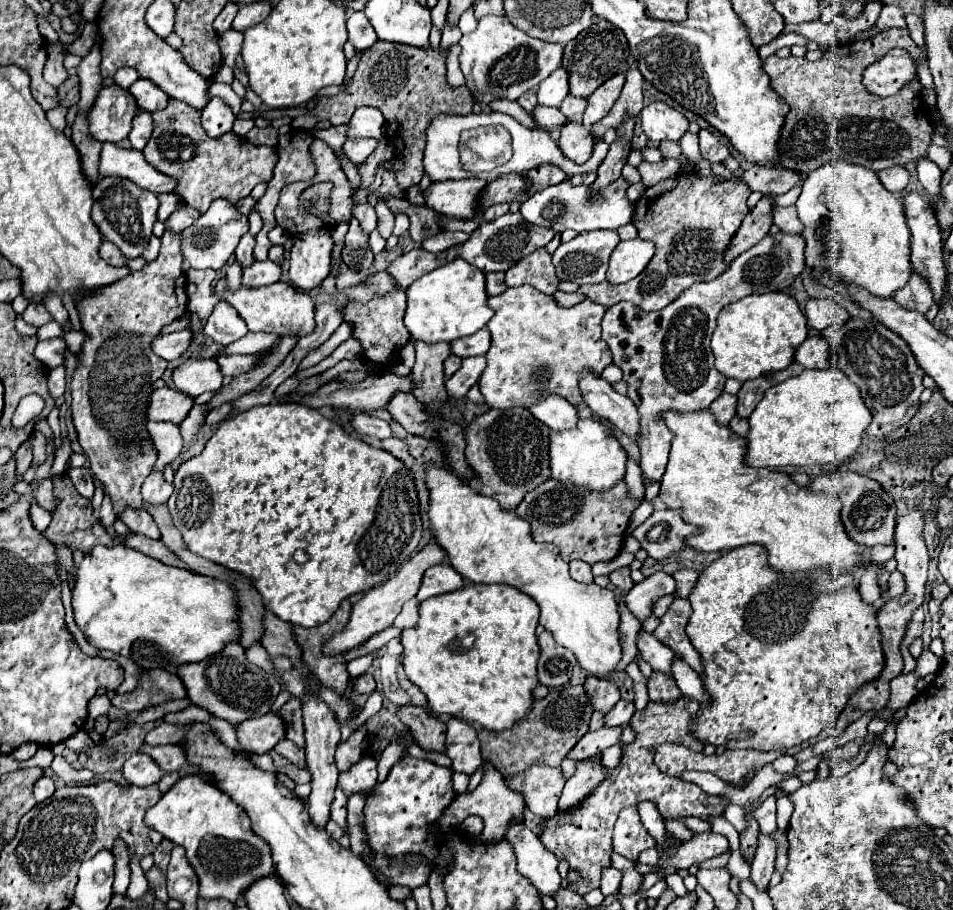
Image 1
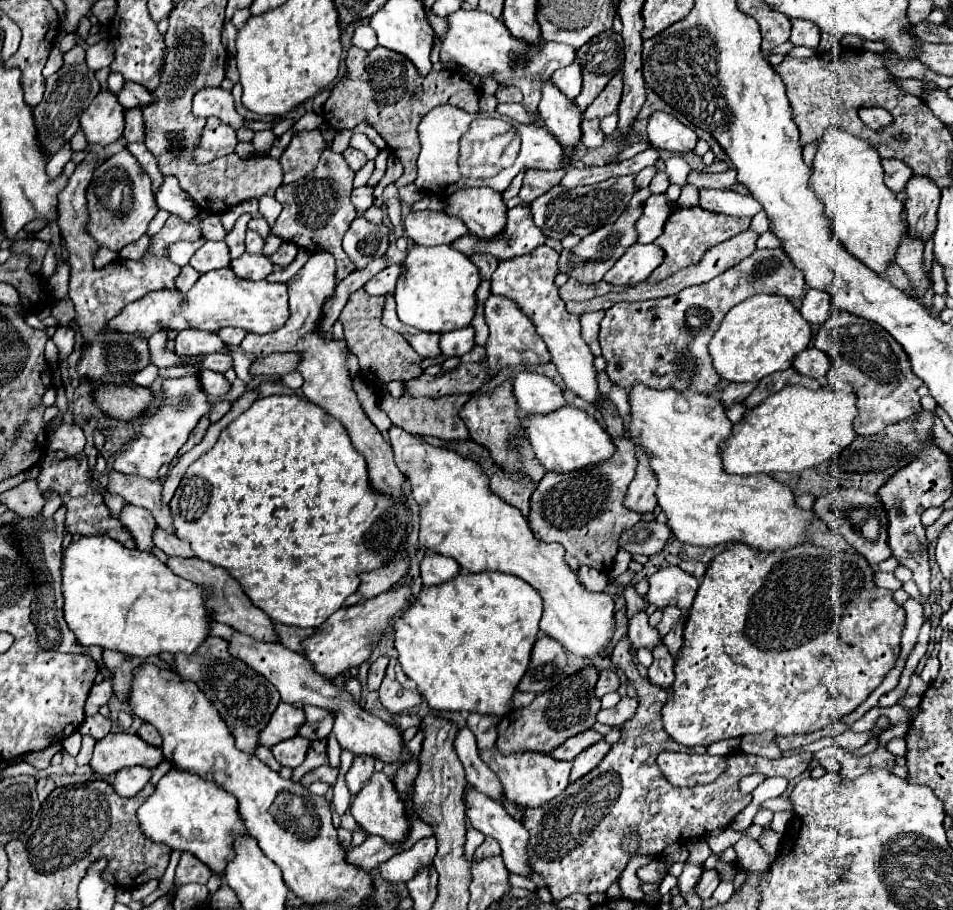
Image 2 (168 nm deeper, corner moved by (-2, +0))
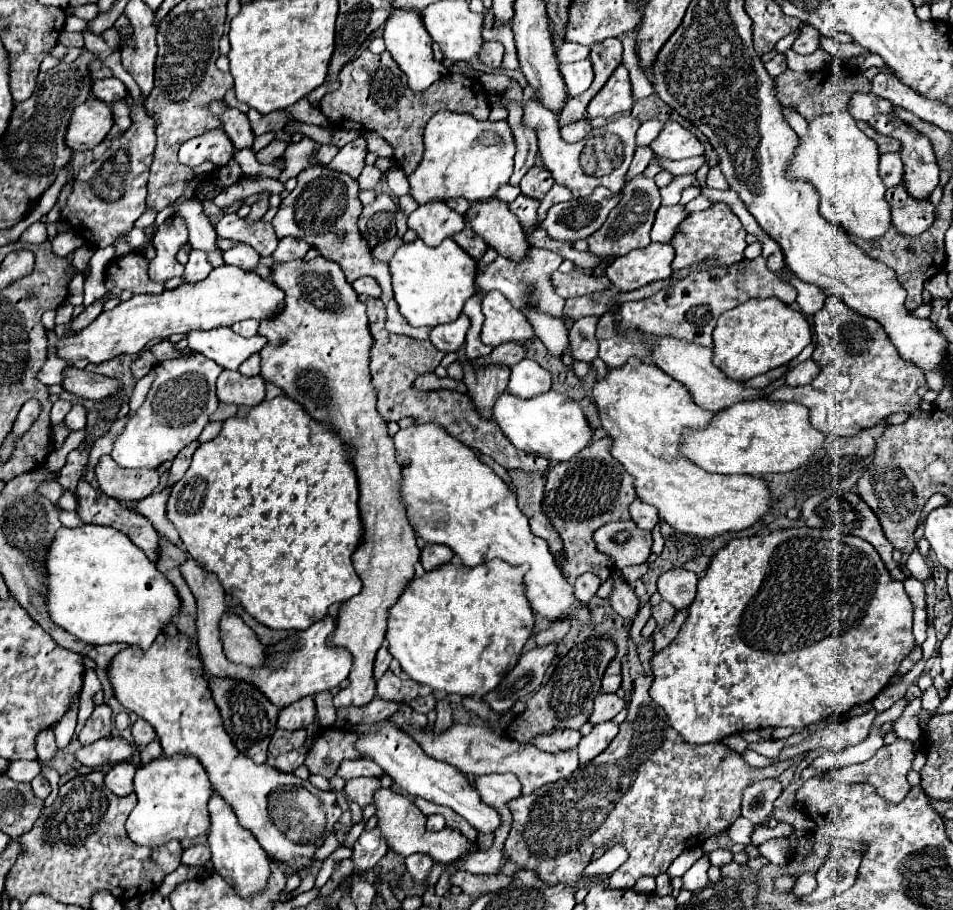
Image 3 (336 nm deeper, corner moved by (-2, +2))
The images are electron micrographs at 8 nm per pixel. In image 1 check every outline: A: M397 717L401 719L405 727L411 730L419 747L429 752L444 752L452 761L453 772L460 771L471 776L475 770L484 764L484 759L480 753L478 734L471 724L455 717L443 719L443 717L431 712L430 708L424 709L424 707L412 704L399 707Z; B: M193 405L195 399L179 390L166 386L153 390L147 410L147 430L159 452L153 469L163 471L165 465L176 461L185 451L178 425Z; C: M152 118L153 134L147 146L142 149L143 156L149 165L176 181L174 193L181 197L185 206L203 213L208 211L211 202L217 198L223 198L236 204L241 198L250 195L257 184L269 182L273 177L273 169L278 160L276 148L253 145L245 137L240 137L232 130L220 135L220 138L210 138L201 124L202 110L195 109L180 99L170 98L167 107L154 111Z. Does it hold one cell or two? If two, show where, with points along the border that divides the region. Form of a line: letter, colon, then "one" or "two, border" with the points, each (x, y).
A: two, border (445, 719), (445, 735), (444, 751)
B: two, border (148, 420), (166, 420), (177, 426)
C: one

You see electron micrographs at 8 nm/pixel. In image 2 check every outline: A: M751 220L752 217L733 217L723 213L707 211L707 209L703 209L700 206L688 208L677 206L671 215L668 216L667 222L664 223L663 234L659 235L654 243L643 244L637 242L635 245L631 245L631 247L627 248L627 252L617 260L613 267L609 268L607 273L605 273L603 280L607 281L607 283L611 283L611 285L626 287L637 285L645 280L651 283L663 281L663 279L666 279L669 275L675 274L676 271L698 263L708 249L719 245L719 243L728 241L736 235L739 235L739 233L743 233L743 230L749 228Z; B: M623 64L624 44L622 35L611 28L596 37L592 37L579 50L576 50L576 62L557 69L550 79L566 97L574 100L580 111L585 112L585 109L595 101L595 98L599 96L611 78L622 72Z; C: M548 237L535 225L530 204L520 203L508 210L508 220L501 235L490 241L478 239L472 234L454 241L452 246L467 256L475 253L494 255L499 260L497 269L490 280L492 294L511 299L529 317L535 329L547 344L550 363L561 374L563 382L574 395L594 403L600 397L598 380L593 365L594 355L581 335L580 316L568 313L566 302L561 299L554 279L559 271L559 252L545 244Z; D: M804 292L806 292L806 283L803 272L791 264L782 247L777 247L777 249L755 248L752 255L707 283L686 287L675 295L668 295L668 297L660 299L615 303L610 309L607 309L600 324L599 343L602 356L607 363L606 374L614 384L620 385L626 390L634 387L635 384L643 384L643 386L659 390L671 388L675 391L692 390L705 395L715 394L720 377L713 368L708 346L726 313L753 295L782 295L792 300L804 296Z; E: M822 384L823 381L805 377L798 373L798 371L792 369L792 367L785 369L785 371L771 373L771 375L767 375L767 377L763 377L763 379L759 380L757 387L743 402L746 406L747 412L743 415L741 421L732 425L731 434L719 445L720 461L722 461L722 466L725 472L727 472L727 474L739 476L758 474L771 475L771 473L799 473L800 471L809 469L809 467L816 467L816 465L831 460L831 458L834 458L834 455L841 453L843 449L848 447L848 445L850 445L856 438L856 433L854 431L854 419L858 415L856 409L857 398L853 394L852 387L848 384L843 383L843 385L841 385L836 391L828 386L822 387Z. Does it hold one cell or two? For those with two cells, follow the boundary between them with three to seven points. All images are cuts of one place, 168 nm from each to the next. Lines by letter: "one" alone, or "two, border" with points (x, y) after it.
A: two, border (654, 244), (662, 250), (664, 258), (650, 273), (648, 279)
B: two, border (576, 62), (581, 67), (582, 87), (578, 95), (573, 99)
C: two, border (544, 244), (540, 244), (525, 254), (499, 260)
D: one
E: two, border (822, 387), (812, 389), (802, 385), (789, 384), (747, 410)

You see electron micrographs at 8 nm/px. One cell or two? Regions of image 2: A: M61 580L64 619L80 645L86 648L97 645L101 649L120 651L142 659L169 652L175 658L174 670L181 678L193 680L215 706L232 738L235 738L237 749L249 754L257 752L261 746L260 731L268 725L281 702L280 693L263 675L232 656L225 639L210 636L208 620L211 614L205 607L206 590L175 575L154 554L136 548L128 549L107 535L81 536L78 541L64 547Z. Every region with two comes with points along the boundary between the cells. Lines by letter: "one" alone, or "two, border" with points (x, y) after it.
A: two, border (209, 636), (191, 654), (177, 653), (174, 656)

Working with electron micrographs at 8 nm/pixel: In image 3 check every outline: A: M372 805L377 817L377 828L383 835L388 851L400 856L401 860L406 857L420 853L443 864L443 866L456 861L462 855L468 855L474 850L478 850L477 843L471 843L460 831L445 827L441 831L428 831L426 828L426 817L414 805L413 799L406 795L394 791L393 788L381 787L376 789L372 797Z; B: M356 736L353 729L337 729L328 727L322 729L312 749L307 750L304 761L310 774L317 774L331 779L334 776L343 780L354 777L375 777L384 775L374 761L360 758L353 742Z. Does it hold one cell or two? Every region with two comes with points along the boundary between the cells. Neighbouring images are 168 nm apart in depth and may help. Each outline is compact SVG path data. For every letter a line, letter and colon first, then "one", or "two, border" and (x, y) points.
A: one
B: two, border (359, 758), (345, 758), (336, 768), (335, 775)

